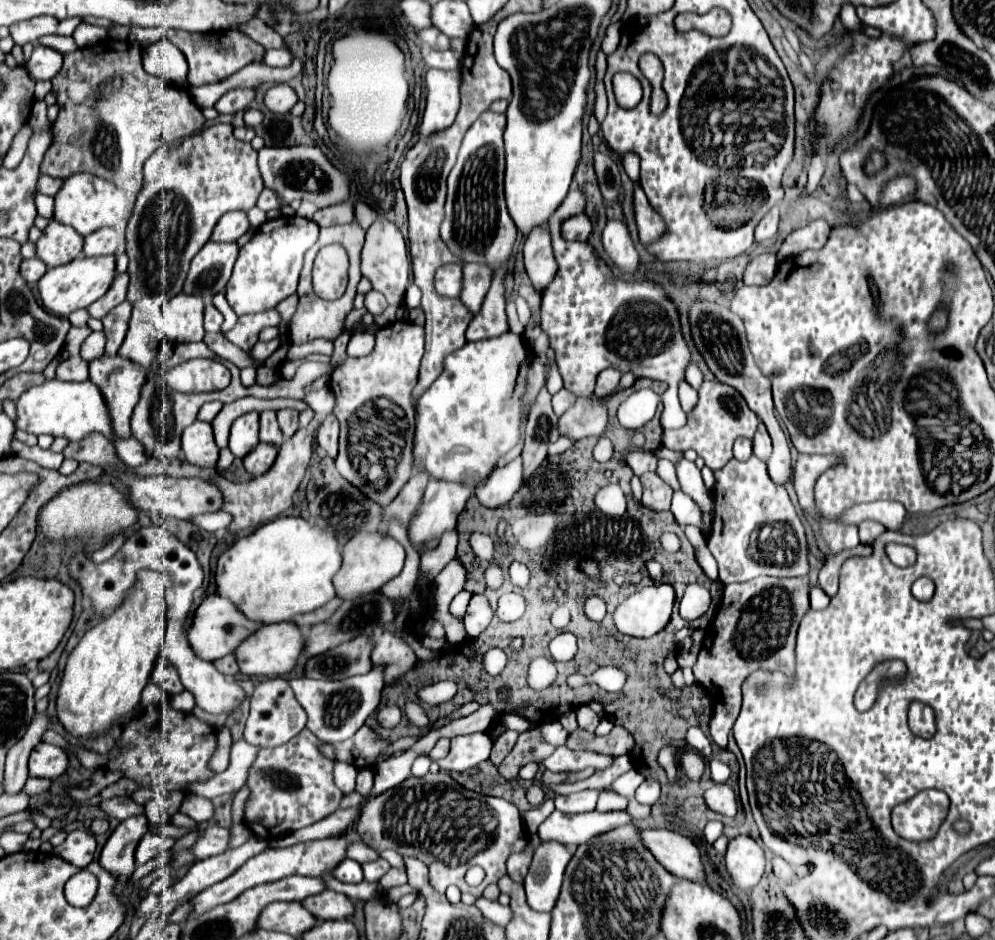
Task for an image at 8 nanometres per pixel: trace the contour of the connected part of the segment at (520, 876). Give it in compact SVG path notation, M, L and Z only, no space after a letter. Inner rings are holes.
M524 849L524 851L508 857L506 865L508 865L508 875L512 877L512 881L518 881L518 883L524 881L526 873L528 873L528 867L530 867L530 861L532 861L530 855L532 853L528 853L528 849Z

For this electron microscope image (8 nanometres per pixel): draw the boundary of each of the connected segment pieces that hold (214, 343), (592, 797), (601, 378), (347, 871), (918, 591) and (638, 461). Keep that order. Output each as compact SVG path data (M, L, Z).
M206 333L204 343L222 359L228 359L232 363L236 363L240 369L242 367L254 367L254 361L236 345L232 345L230 341L226 341L222 337L222 333Z
M580 791L572 795L558 795L556 809L562 813L588 813L596 809L596 799L600 791Z
M610 367L610 369L604 369L600 375L598 375L598 393L606 393L606 383L618 383L620 381L620 371Z
M342 859L338 863L338 867L334 869L334 877L340 879L342 883L360 883L364 879L360 863L352 861L352 859Z
M920 577L920 579L916 579L914 585L912 585L912 595L914 595L918 601L930 600L934 594L934 590L934 582L928 577Z
M626 451L624 453L624 461L628 463L628 467L634 471L634 475L642 475L642 473L656 473L656 457L650 451Z

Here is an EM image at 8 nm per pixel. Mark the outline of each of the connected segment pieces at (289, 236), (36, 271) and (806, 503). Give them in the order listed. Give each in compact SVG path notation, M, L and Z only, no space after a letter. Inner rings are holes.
M286 217L266 221L258 227L254 237L240 249L234 273L226 285L226 299L236 315L260 313L276 307L288 295L296 293L304 253L316 243L318 225L304 217Z
M32 257L32 259L24 259L22 265L20 265L20 275L24 277L26 283L36 283L42 275L46 273L46 265L42 261L38 261L38 257Z
M800 455L796 465L794 465L794 487L798 493L798 501L800 507L806 515L814 513L814 495L812 495L812 485L816 483L818 475L822 471L831 468L838 463L841 459L835 455Z

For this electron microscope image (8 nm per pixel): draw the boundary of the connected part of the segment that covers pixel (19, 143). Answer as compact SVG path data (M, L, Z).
M29 126L23 127L12 142L12 145L6 154L6 157L3 158L2 165L7 169L15 169L22 158L25 155L28 142L33 135L33 131L29 129Z

